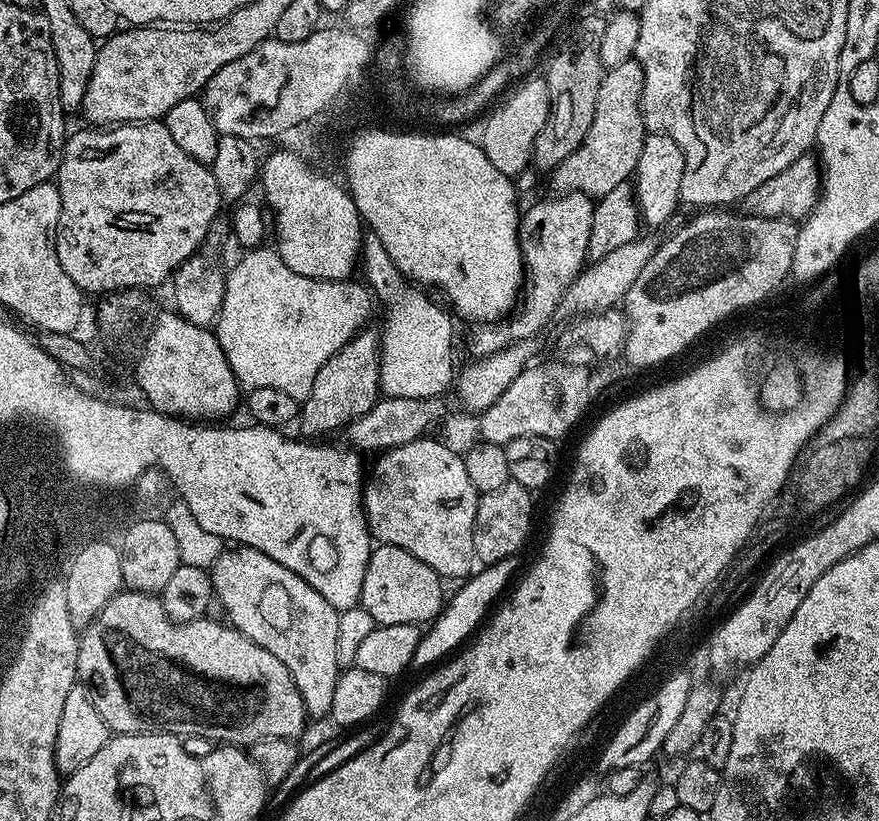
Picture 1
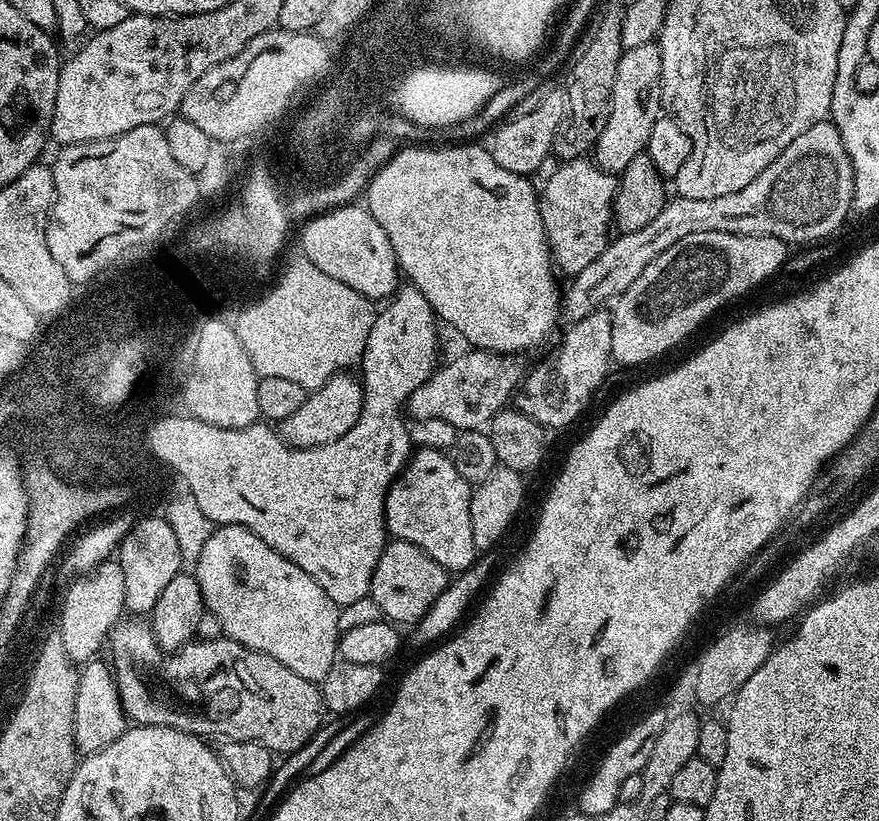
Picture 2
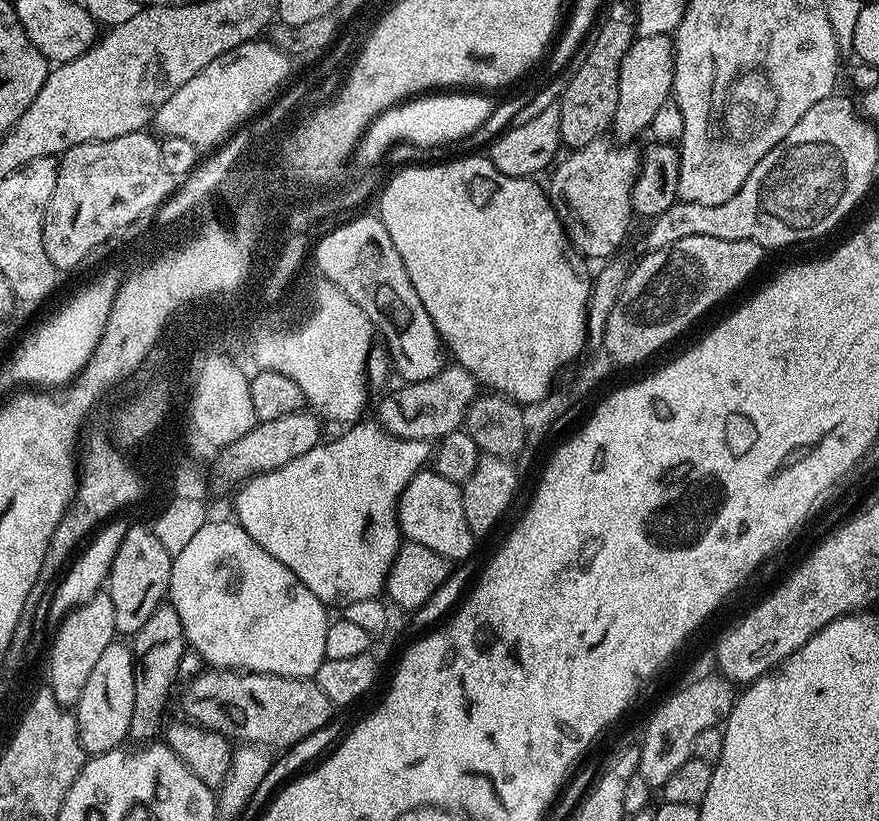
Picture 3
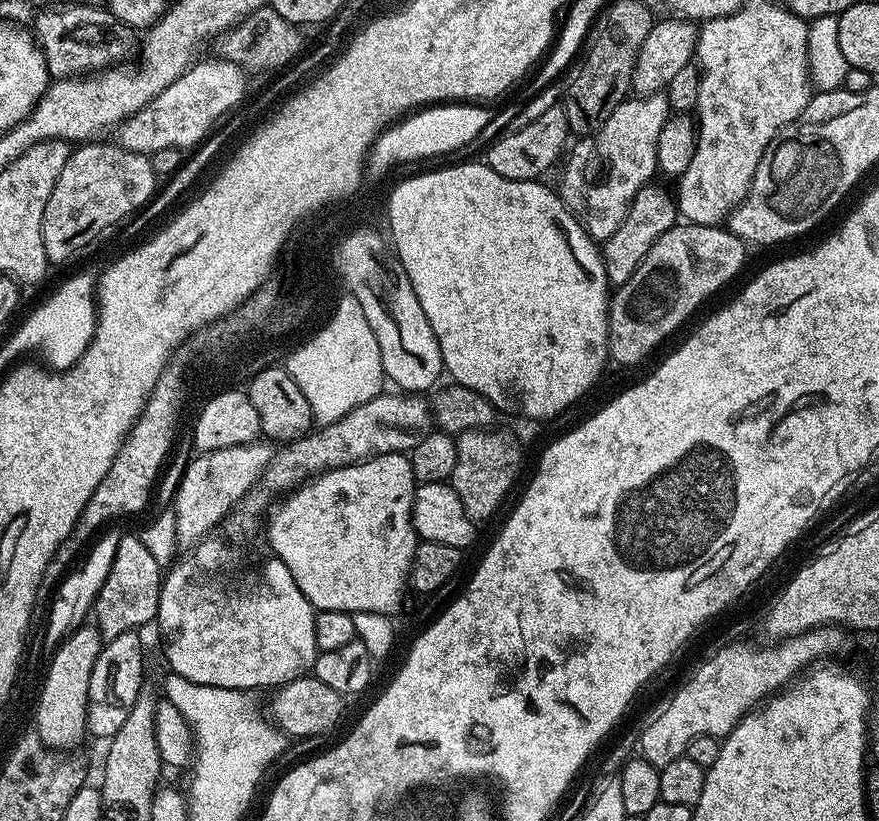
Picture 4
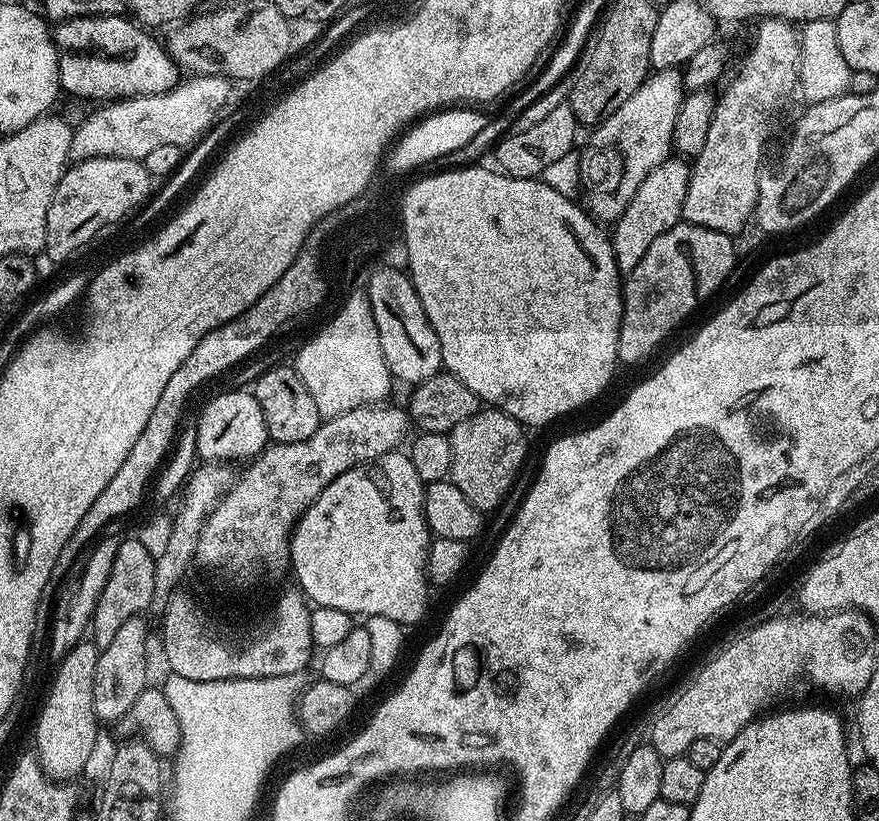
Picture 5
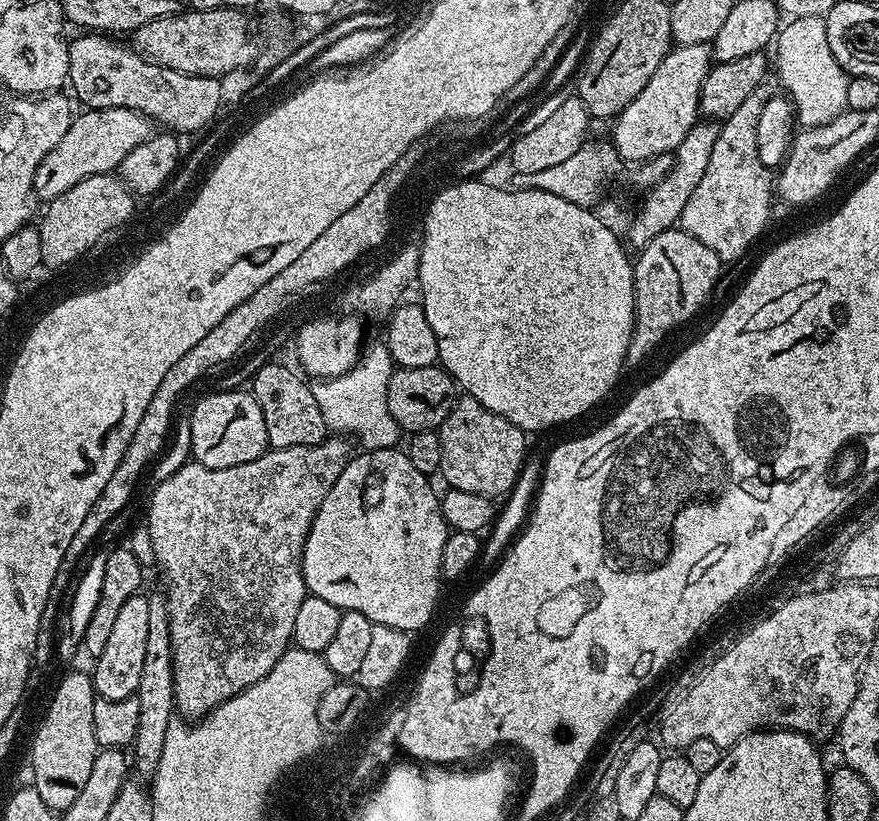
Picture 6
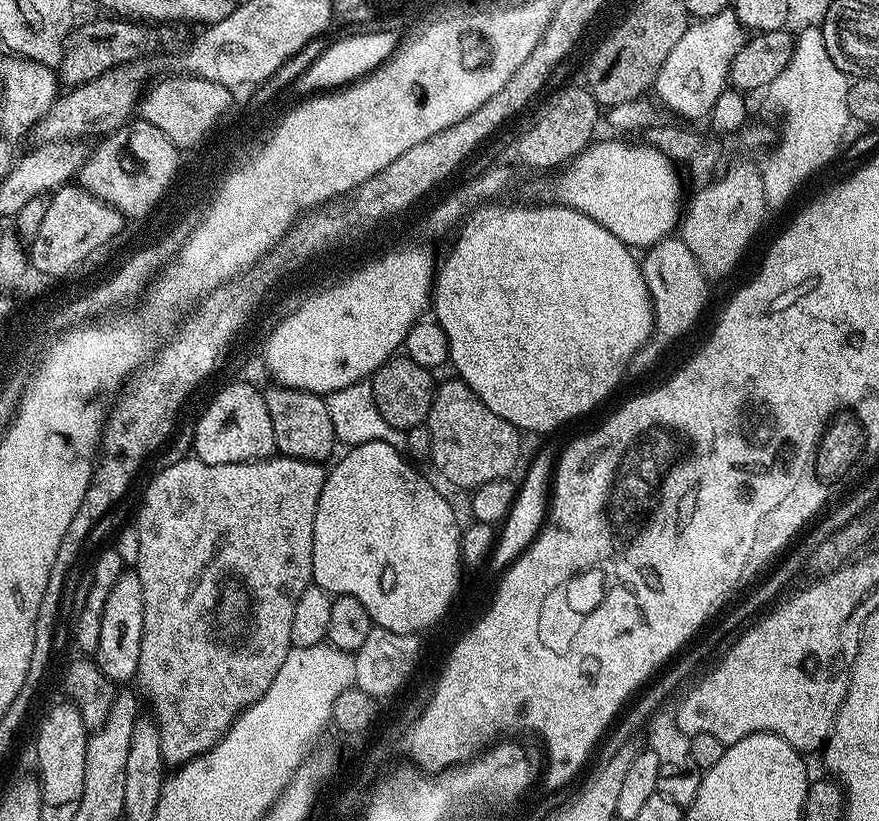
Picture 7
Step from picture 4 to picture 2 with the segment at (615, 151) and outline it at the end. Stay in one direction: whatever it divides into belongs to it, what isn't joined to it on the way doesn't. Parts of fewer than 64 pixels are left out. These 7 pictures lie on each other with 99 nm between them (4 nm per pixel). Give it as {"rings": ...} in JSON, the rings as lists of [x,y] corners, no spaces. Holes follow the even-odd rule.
{"rings":[[[581,158],[579,160],[565,160],[548,176],[544,184],[544,193],[541,191],[538,196],[538,214],[544,223],[546,233],[546,246],[552,252],[552,263],[557,269],[565,272],[568,278],[576,276],[590,262],[606,250],[610,239],[610,233],[614,228],[614,213],[612,204],[616,200],[617,177],[610,172],[601,172],[591,159]]]}

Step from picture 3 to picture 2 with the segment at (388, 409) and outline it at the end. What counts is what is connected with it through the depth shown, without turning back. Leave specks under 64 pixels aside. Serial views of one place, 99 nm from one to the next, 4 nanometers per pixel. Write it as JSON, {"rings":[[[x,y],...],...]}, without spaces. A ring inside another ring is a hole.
{"rings":[[[468,350],[465,356],[460,356],[449,364],[441,363],[429,380],[418,386],[414,394],[410,394],[406,405],[407,415],[412,415],[416,420],[441,420],[442,423],[449,424],[452,430],[480,430],[491,425],[494,417],[513,399],[526,375],[526,368],[512,360],[515,359],[501,358],[483,350]]]}

